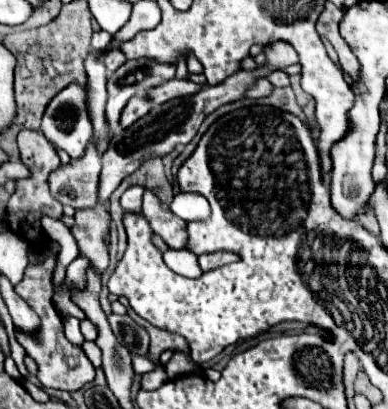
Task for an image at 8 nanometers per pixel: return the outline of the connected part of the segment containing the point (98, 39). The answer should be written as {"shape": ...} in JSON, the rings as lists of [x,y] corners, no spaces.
{"shape":[[[97,31],[97,33],[93,33],[93,51],[103,51],[103,49],[109,45],[111,39],[113,39],[113,37],[111,37],[107,31]]]}

